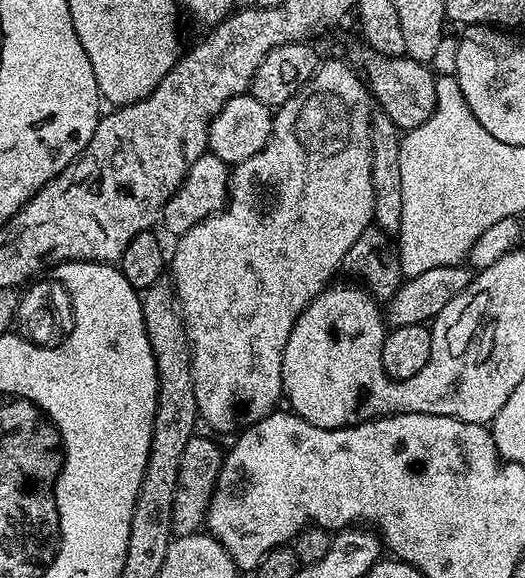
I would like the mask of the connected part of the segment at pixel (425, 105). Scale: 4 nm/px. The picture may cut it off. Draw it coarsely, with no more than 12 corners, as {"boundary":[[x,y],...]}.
{"boundary":[[370,50],[360,70],[404,133],[435,109],[435,75],[405,55]]}

